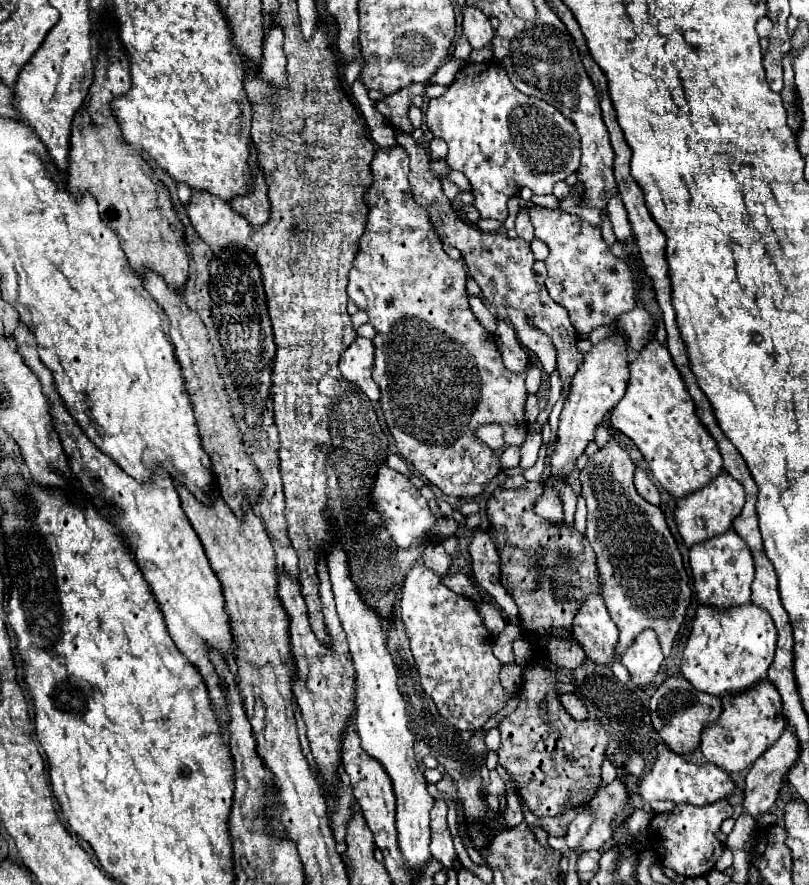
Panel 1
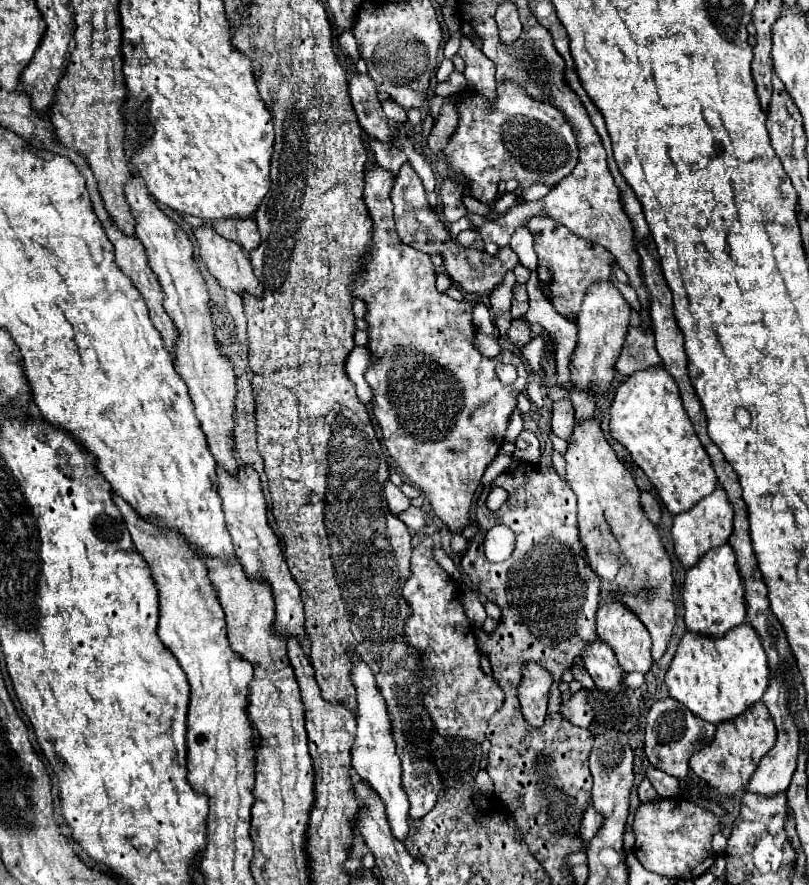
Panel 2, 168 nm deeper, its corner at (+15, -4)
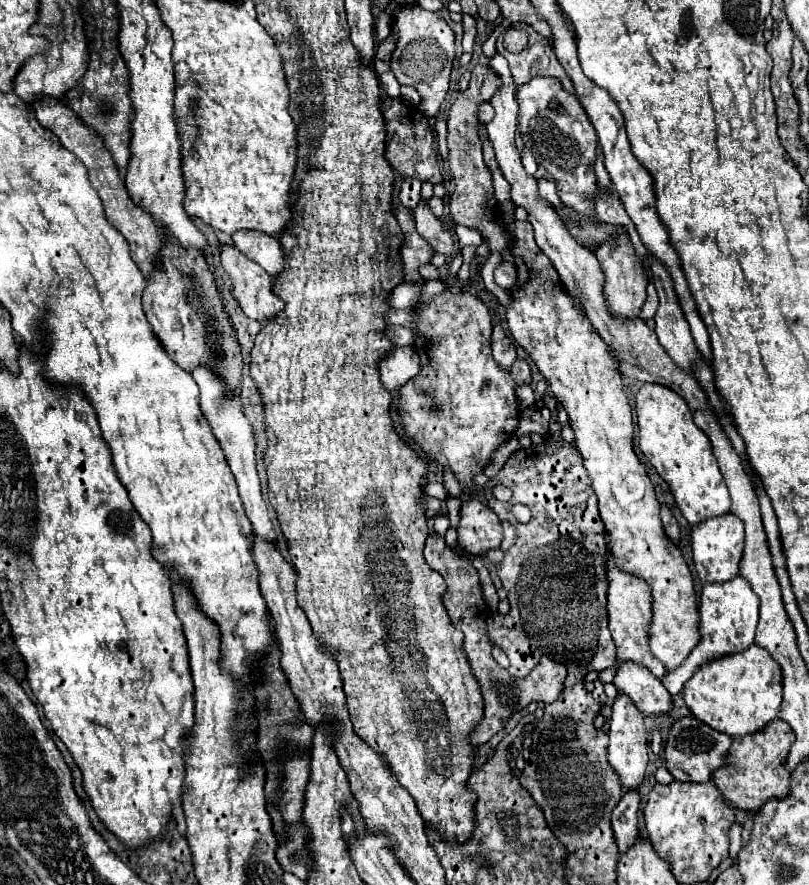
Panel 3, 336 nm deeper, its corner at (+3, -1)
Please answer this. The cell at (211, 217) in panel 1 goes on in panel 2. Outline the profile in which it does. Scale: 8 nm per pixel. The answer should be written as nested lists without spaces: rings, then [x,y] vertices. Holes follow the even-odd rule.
[[[207,225],[195,229],[195,239],[199,243],[201,259],[223,289],[239,295],[249,293],[259,299],[263,297],[263,285],[253,275],[247,253],[237,243],[225,241]]]

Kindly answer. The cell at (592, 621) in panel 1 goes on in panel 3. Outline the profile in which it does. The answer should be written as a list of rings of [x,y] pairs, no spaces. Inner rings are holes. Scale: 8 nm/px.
[[[617,662],[613,684],[619,692],[627,694],[645,716],[661,716],[673,708],[671,694],[661,686],[661,680],[637,662]]]

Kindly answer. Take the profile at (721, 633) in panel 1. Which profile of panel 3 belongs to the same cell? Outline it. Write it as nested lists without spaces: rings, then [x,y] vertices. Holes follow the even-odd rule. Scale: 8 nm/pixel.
[[[753,642],[741,654],[729,654],[697,668],[693,678],[683,686],[683,700],[687,708],[707,726],[729,736],[753,734],[777,716],[781,704],[781,668],[767,650]]]

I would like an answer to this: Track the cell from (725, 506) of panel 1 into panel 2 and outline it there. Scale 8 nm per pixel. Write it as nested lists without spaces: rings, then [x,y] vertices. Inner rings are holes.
[[[717,487],[709,497],[701,499],[693,509],[689,509],[685,515],[677,515],[673,521],[673,541],[675,541],[675,553],[681,559],[685,569],[695,567],[707,551],[717,549],[725,543],[729,543],[729,537],[733,533],[733,507],[729,505],[725,491]]]

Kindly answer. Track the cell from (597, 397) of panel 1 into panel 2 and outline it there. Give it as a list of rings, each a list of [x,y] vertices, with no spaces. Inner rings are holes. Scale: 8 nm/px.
[[[613,281],[605,283],[593,283],[587,287],[581,311],[577,315],[577,347],[571,357],[571,379],[575,381],[575,387],[593,389],[595,393],[607,391],[613,381],[613,365],[621,353],[621,345],[625,341],[625,333],[629,329],[629,313],[631,307],[619,293]]]

